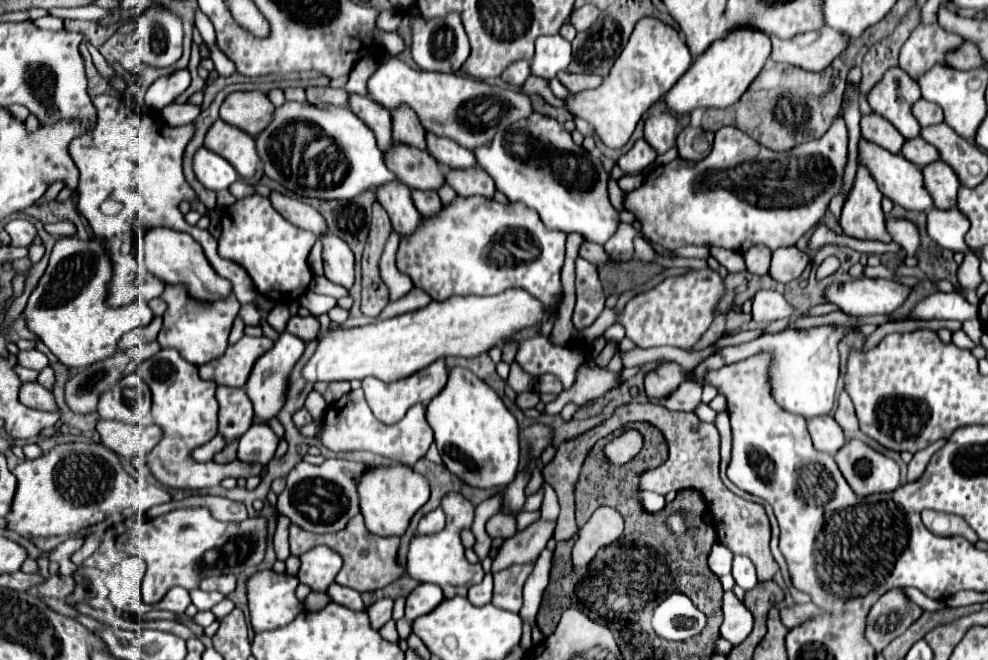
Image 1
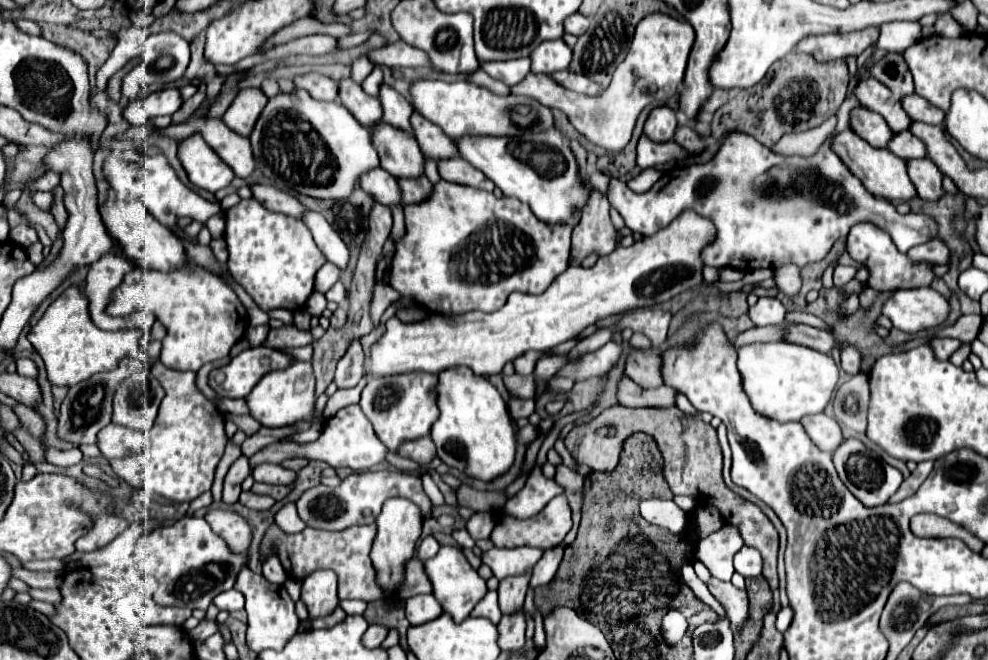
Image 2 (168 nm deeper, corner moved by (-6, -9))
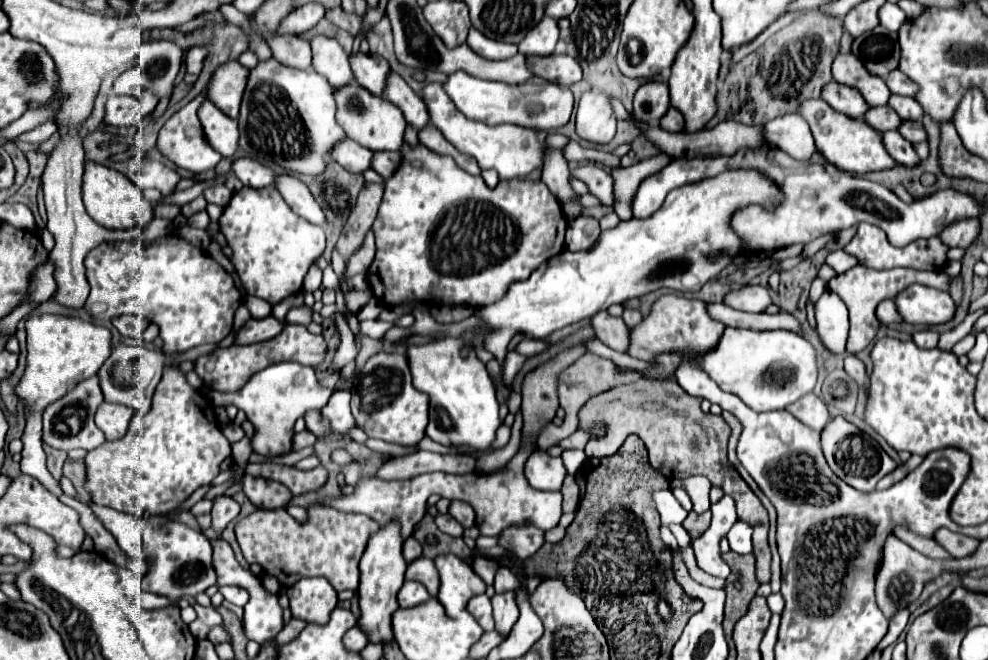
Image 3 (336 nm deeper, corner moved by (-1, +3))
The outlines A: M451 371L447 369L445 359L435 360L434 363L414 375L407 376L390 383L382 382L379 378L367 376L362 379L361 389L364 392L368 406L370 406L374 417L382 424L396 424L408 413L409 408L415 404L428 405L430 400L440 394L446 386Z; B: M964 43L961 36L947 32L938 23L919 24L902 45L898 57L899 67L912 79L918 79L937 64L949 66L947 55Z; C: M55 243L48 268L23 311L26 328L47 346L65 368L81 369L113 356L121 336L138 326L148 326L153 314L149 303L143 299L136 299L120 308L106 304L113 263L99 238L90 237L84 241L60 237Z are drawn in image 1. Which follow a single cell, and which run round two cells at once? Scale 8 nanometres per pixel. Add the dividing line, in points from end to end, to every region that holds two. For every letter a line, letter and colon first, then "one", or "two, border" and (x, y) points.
A: one
B: one
C: one

